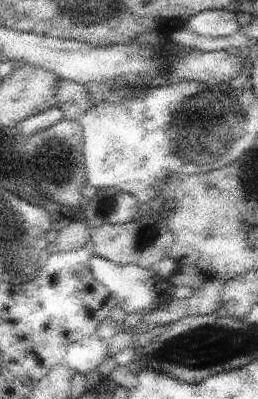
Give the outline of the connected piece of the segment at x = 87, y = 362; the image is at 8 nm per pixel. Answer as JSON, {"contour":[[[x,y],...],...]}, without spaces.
{"contour":[[[99,336],[86,337],[67,348],[64,361],[73,371],[86,376],[96,374],[96,369],[105,361],[109,345]]]}

